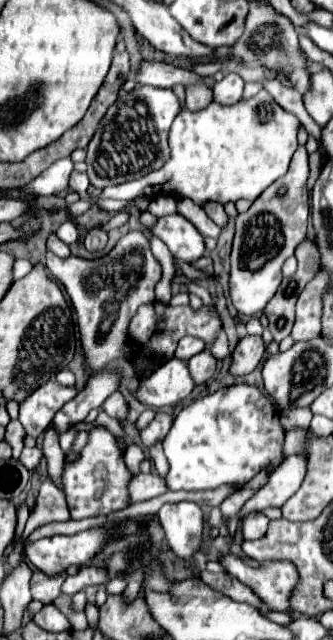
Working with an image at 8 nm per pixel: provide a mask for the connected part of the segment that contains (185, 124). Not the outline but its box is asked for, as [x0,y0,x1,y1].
[66,90,298,217]

